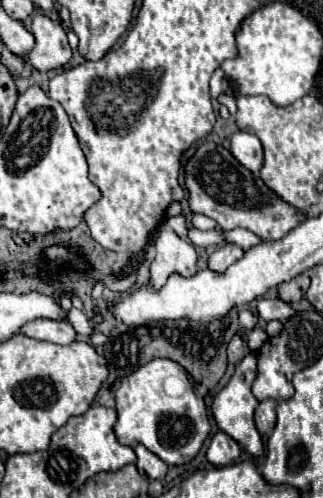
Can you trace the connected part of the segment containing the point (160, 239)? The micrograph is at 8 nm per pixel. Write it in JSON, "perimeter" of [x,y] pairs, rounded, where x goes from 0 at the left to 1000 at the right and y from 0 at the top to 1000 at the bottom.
{"perimeter":[[[505,460],[480,480],[486,512],[467,528],[467,568],[498,580],[529,548],[560,548],[573,556],[610,548],[610,508],[604,496],[560,480],[536,460]]]}

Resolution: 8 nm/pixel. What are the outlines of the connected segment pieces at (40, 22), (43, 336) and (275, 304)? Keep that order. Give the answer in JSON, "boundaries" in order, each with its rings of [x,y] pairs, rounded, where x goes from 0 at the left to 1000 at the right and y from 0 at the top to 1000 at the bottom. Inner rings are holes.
{"boundaries":[[[[102,30],[96,66],[108,94],[90,102],[84,122],[121,143],[158,143],[195,135],[220,118],[220,94],[195,54],[152,30]]],[[[108,641],[96,649],[77,649],[65,657],[65,669],[77,669],[84,677],[102,677],[102,681],[158,685],[176,693],[214,693],[238,681],[238,669],[220,649],[164,645],[164,641]]],[[[802,600],[802,608],[796,608],[796,629],[802,629],[802,637],[808,637],[814,645],[845,645],[845,641],[882,645],[882,641],[895,641],[913,624],[907,624],[907,616],[901,616],[895,608],[870,604],[870,600]]]]}

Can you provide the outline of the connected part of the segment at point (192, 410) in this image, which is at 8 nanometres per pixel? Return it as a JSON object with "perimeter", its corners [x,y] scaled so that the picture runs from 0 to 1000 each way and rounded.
{"perimeter":[[[474,721],[375,761],[356,805],[368,833],[356,873],[375,894],[418,898],[424,942],[461,966],[505,962],[517,934],[573,934],[604,922],[653,861],[628,797],[604,789],[579,745],[529,721]]]}

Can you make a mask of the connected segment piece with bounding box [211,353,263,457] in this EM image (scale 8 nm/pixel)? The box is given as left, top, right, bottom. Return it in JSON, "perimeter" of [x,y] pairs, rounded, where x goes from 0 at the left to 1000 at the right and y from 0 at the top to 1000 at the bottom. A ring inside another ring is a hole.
{"perimeter":[[[783,709],[759,713],[746,729],[734,729],[728,737],[728,749],[715,757],[715,765],[672,789],[672,797],[659,801],[659,813],[653,813],[653,825],[659,825],[659,837],[678,853],[684,865],[697,865],[709,878],[721,878],[746,898],[765,902],[765,910],[777,910],[783,918],[802,918],[808,906],[814,906],[814,890],[808,890],[808,878],[802,878],[802,865],[789,861],[789,845],[783,845],[783,825],[789,817],[802,813],[802,805],[789,801],[789,793],[777,789],[777,773],[783,773],[783,761],[796,753],[796,721]]]}

